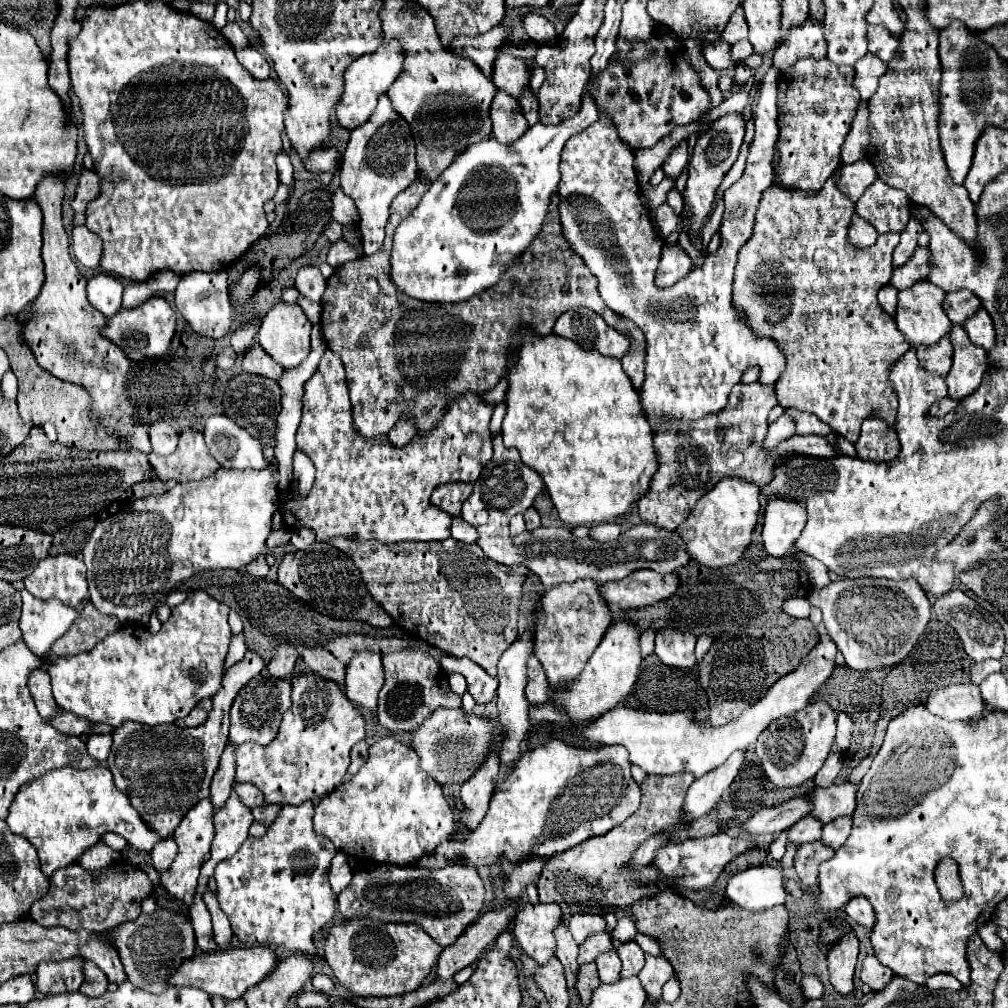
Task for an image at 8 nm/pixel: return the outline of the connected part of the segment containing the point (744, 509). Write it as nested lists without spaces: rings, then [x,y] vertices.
[[[721,480],[711,492],[697,500],[689,518],[677,528],[687,546],[687,554],[703,566],[737,564],[751,542],[751,532],[759,516],[759,488],[743,480]]]

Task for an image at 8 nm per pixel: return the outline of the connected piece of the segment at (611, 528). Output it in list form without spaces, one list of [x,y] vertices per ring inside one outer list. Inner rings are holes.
[[[601,522],[601,524],[591,524],[591,538],[599,542],[611,542],[621,534],[621,524],[617,522]]]

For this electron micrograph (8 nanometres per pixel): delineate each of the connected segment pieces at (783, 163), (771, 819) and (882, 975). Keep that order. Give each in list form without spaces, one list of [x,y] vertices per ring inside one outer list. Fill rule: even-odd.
[[[827,58],[801,60],[795,68],[783,72],[781,78],[783,76],[799,78],[779,82],[779,160],[773,160],[775,180],[787,186],[819,190],[841,164],[841,144],[851,128],[861,98],[859,92],[855,92],[851,78],[843,76]],[[803,76],[817,78],[811,80]]]
[[[793,798],[783,804],[771,806],[771,808],[759,808],[755,814],[751,814],[743,824],[741,830],[747,834],[771,834],[779,836],[785,828],[801,820],[809,814],[809,800],[807,798]]]
[[[867,956],[861,968],[861,980],[871,986],[871,990],[881,990],[885,984],[889,984],[889,980],[893,978],[893,972],[883,966],[875,956]]]

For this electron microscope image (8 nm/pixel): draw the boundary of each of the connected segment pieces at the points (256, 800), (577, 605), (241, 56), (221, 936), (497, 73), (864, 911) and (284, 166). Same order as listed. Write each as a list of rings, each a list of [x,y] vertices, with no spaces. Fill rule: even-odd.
[[[235,784],[233,790],[237,792],[239,800],[247,806],[247,808],[255,808],[255,806],[261,806],[265,800],[263,800],[263,794],[259,792],[259,788],[255,788],[253,784]]]
[[[577,580],[573,584],[553,586],[545,592],[541,608],[543,614],[539,616],[535,630],[533,654],[543,664],[551,688],[557,688],[561,680],[579,676],[593,650],[599,646],[607,626],[611,624],[611,610],[599,596],[597,582],[593,580]]]
[[[249,44],[249,46],[237,48],[235,54],[237,54],[237,60],[243,64],[243,68],[247,68],[255,78],[267,78],[269,76],[269,64],[255,46]]]
[[[219,908],[211,910],[211,916],[213,916],[213,932],[215,932],[215,942],[221,946],[221,948],[227,948],[231,938],[233,938],[233,932],[231,932],[231,926],[229,926],[229,920],[227,916],[223,916],[223,912]]]
[[[499,54],[493,64],[491,80],[499,90],[519,96],[521,88],[525,88],[531,80],[531,64],[509,54]]]
[[[857,896],[855,900],[851,900],[845,908],[845,912],[861,926],[867,926],[867,928],[873,928],[875,926],[875,910],[873,906],[869,904],[867,898],[863,896]]]
[[[279,154],[277,158],[277,168],[279,168],[279,180],[289,188],[289,196],[285,200],[285,206],[289,204],[289,198],[293,194],[293,186],[295,186],[295,178],[293,178],[293,166],[291,166],[291,160],[287,154]]]

